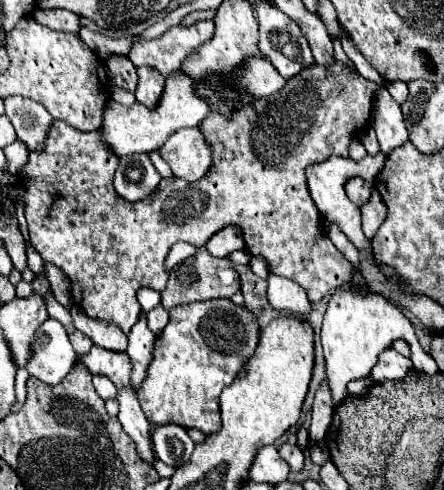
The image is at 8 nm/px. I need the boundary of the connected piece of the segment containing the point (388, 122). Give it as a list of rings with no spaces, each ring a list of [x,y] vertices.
[[[381,89],[381,95],[377,95],[373,103],[373,127],[377,131],[377,139],[383,153],[389,153],[401,143],[409,141],[409,131],[401,107],[387,93],[387,89]]]

